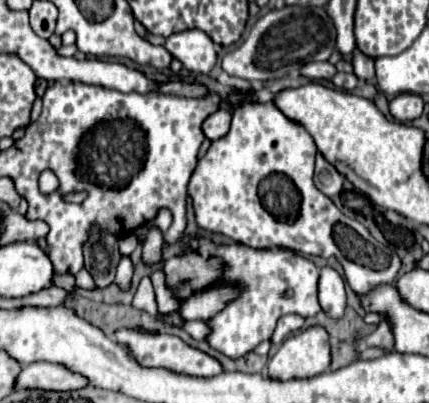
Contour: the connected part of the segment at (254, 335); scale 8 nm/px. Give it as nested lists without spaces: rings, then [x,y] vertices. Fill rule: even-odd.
[[[185,236],[183,244],[187,250],[193,250],[201,256],[221,258],[223,276],[219,284],[233,284],[239,288],[237,298],[229,300],[229,304],[225,304],[225,308],[217,312],[217,316],[205,320],[209,326],[205,342],[231,360],[243,358],[245,354],[253,352],[259,342],[271,340],[275,324],[281,316],[299,314],[303,318],[309,318],[321,310],[317,302],[319,268],[297,252],[277,248],[255,250],[237,242],[223,246],[201,236]]]

